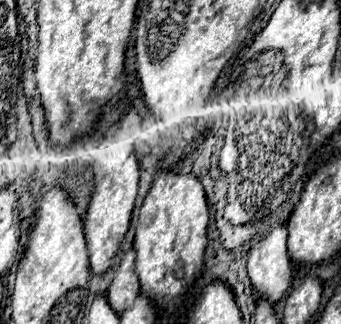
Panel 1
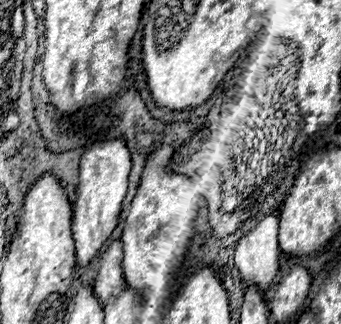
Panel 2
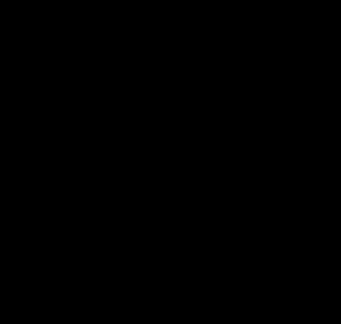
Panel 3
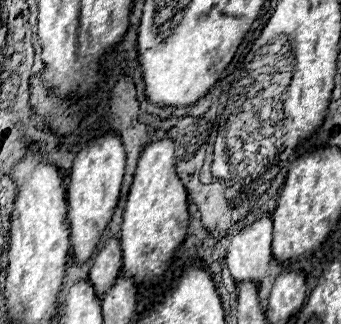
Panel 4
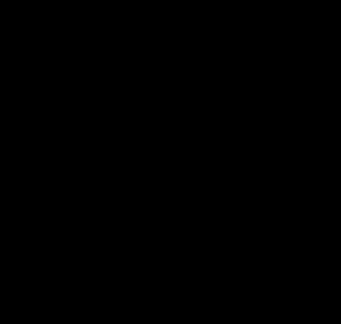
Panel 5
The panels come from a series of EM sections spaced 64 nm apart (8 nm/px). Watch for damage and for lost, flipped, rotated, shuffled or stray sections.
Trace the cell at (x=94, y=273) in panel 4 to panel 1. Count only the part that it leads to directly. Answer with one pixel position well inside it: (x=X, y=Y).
(x=125, y=287)

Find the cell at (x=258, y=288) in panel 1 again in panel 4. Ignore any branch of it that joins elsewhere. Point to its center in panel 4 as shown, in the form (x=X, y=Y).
(x=248, y=258)

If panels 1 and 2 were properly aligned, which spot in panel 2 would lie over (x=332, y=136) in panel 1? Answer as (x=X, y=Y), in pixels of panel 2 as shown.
(x=327, y=134)

